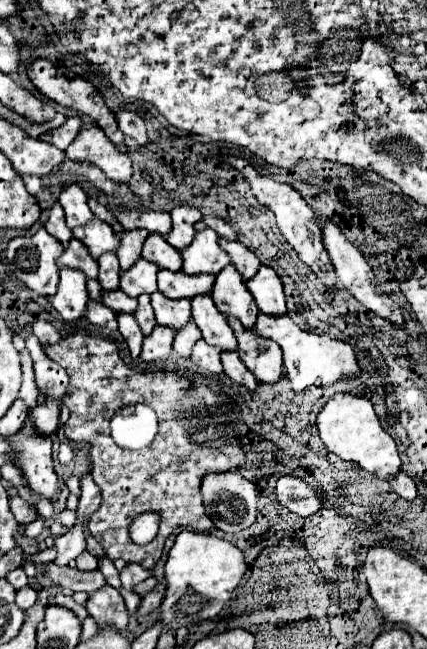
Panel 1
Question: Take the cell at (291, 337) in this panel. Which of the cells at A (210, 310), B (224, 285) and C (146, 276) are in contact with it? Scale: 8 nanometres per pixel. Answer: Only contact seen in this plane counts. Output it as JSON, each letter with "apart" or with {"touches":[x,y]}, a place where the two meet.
{"A":"apart","B":{"touches":[256,320]},"C":"apart"}

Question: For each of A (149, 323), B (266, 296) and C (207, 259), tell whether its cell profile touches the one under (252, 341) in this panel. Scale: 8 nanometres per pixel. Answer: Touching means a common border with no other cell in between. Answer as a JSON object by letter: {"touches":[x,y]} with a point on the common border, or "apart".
{"A":"apart","B":"apart","C":"apart"}

